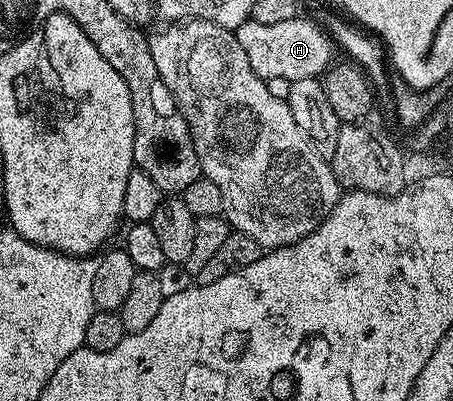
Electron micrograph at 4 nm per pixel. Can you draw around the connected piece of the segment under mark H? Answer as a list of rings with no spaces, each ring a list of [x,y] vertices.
[[[310,18],[276,22],[272,26],[248,19],[236,29],[236,35],[240,50],[248,54],[248,66],[252,66],[254,73],[264,81],[270,78],[290,81],[309,76],[318,78],[336,60],[336,48],[330,36]]]

